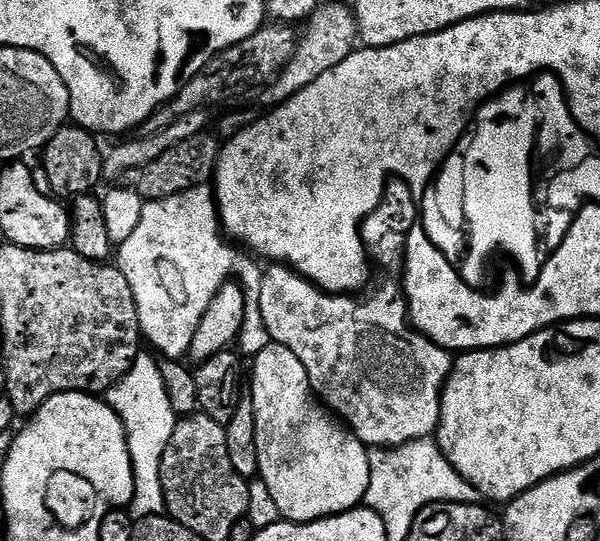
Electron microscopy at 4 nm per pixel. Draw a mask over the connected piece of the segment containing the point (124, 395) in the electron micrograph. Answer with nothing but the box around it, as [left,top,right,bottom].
[105,353,177,520]

